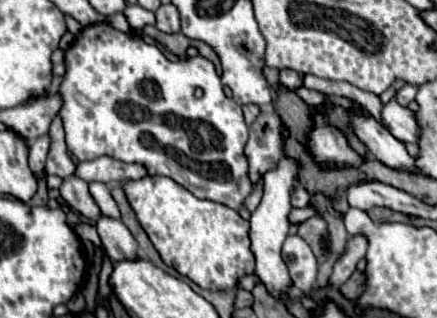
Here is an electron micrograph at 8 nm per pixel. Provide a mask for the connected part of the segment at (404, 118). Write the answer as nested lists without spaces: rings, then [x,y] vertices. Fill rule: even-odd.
[[[394,98],[382,108],[384,126],[402,142],[420,142],[420,124],[416,122],[416,112],[400,106]]]

